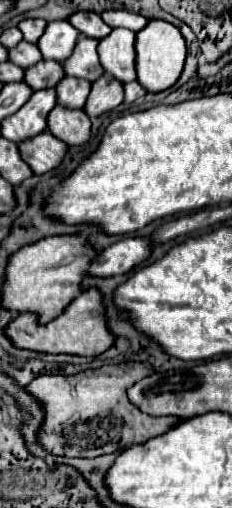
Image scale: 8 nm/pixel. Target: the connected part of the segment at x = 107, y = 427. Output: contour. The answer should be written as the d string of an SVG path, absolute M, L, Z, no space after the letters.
M119 363L89 369L77 375L39 375L25 391L33 395L45 411L41 429L37 431L43 449L57 457L85 457L93 459L103 453L119 453L127 445L143 443L151 437L167 433L177 425L175 417L151 417L139 413L127 401L129 385L147 377L147 365Z

